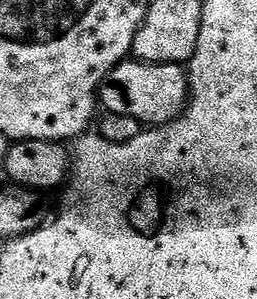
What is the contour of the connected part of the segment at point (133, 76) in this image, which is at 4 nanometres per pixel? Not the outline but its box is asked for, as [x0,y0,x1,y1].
[99,59,191,127]

